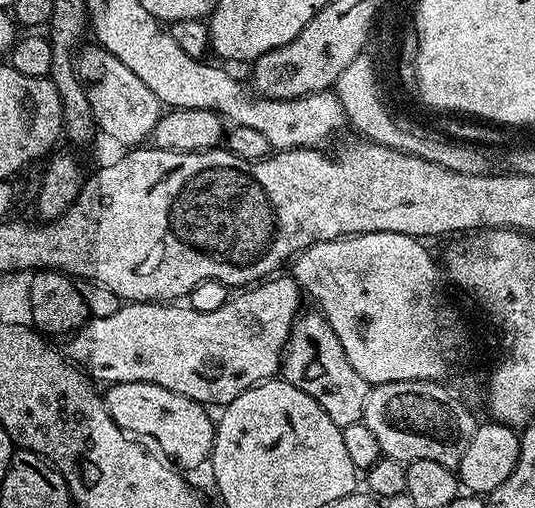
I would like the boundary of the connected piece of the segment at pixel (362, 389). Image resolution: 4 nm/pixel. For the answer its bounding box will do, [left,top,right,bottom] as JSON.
[283,312,371,428]

